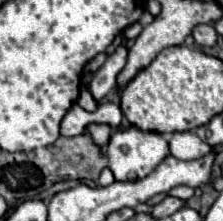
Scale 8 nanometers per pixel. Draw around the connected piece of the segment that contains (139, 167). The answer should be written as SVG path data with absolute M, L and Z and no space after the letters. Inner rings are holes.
M135 126L119 128L109 140L109 168L117 182L149 176L167 156L169 144L161 134L141 132Z

